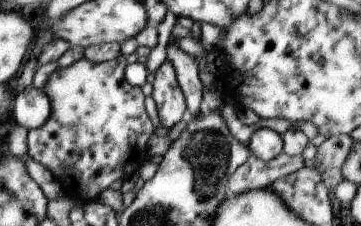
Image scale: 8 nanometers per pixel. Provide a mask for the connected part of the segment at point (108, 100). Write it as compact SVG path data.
M123 55L111 61L92 63L84 57L67 67L57 68L43 85L51 102L51 115L39 129L30 129L26 137L28 157L44 165L56 177L62 194L81 202L97 200L102 191L117 179L124 180L149 159L147 141L156 131L147 111L141 86L133 87L125 79L127 58Z

